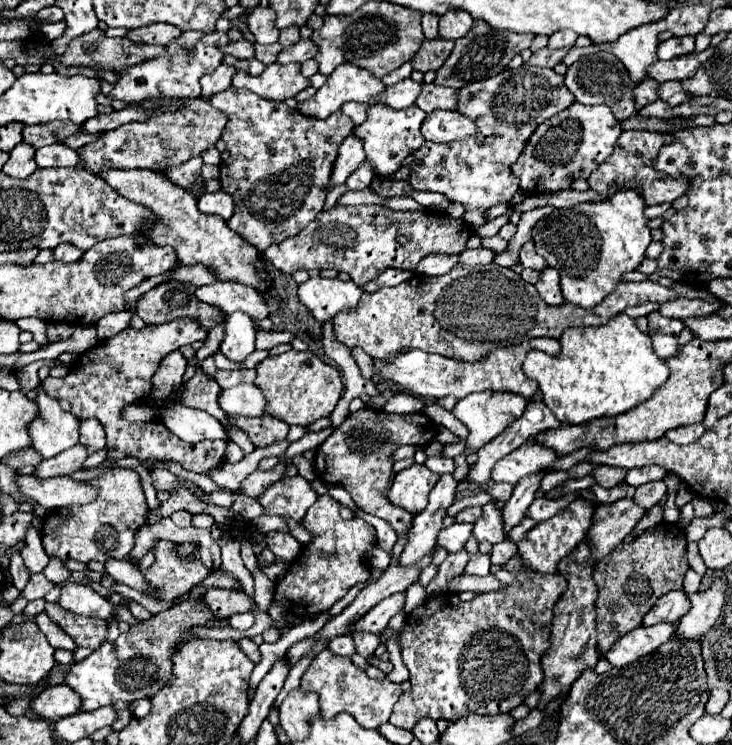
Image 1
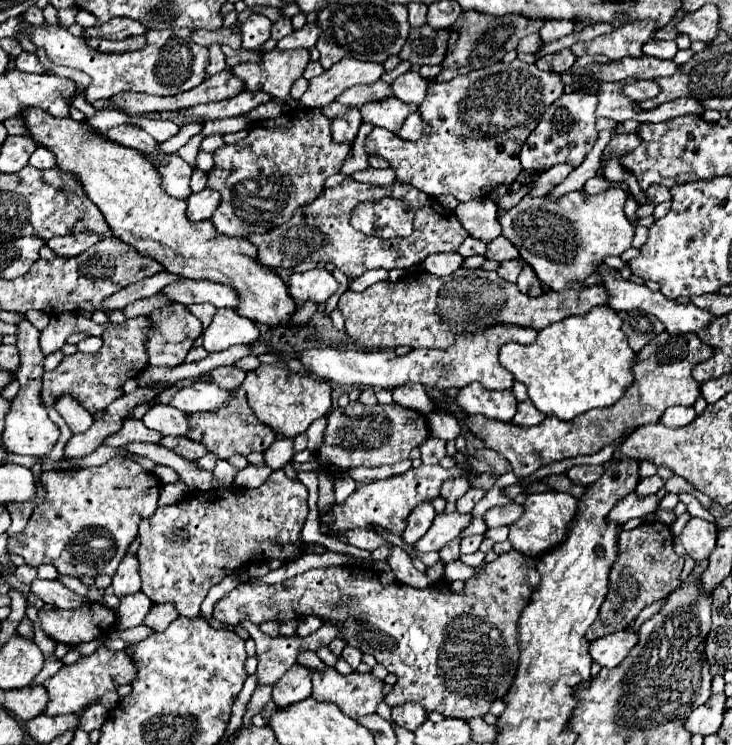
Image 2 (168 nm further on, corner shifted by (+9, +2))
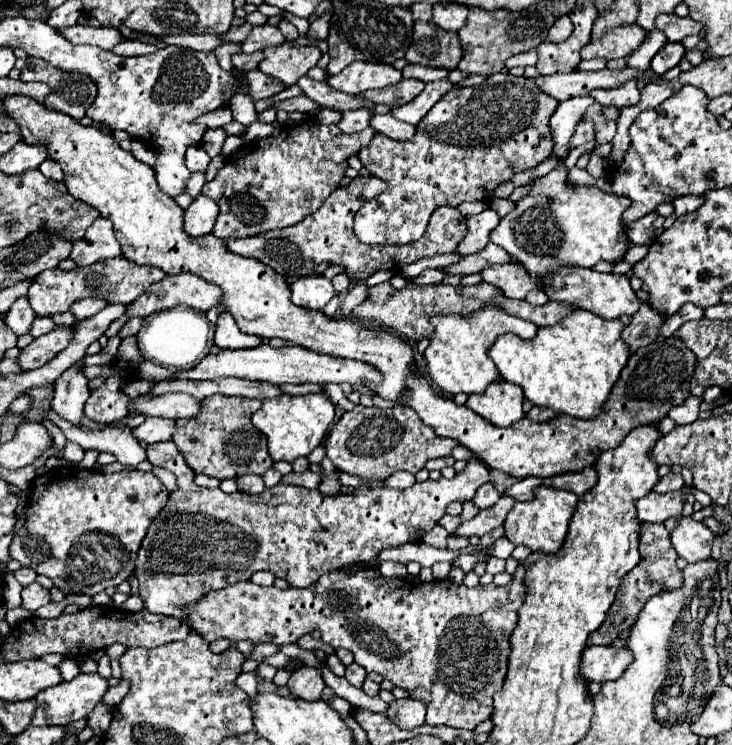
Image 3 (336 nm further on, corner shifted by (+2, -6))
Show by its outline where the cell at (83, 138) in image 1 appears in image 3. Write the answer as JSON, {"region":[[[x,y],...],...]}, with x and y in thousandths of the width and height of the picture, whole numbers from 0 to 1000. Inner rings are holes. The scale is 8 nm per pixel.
{"region":[[[310,183],[305,196],[302,208],[306,211],[316,211],[322,207],[333,196],[332,188],[328,183]]]}

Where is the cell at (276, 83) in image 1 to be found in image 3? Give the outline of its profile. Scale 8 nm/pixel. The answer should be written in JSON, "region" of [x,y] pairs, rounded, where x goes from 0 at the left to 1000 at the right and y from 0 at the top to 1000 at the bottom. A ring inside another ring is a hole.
{"region":[[[389,56],[378,64],[362,64],[359,72],[362,81],[354,86],[354,94],[387,115],[406,113],[406,107],[439,78],[439,67],[433,62],[406,62],[400,56]]]}

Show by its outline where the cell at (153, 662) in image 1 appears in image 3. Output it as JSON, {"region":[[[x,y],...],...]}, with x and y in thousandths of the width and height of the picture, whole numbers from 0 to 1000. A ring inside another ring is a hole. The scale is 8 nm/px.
{"region":[[[133,902],[130,905],[105,905],[97,915],[83,915],[83,918],[70,921],[70,923],[64,923],[64,926],[59,926],[48,934],[51,953],[48,953],[48,961],[45,961],[42,972],[45,974],[72,974],[72,972],[92,974],[102,966],[119,964],[146,926],[149,926],[146,910],[135,907]]]}

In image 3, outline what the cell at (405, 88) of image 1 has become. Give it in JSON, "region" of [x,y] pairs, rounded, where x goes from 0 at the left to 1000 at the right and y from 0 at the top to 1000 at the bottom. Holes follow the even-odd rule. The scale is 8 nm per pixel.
{"region":[[[419,102],[408,105],[406,113],[417,123],[417,129],[430,134],[439,145],[449,145],[449,148],[460,148],[460,150],[474,150],[474,148],[510,145],[512,142],[507,134],[496,132],[493,126],[480,129],[480,126],[471,126],[471,123],[463,123],[463,121],[452,121],[444,110],[430,110],[430,107],[419,105]]]}

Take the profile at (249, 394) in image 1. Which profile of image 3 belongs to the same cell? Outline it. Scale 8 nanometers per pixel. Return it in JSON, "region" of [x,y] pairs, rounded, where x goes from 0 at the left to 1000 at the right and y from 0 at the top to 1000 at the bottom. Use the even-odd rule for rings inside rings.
{"region":[[[223,529],[223,532],[190,532],[176,540],[176,548],[201,558],[220,561],[264,561],[275,550],[275,540],[258,529]]]}

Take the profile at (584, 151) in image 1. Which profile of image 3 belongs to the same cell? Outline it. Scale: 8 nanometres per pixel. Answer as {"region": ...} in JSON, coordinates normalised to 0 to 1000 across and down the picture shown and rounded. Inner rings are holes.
{"region":[[[780,132],[775,137],[764,137],[761,148],[753,156],[753,177],[755,177],[755,204],[753,212],[766,215],[777,204],[780,183],[786,180],[788,166],[796,161],[802,145],[813,137],[813,132]]]}

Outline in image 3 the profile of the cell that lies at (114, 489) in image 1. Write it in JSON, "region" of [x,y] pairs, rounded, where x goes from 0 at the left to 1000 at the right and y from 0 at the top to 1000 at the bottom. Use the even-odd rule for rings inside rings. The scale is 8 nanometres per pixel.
{"region":[[[105,626],[67,631],[42,647],[37,698],[12,744],[29,760],[67,773],[89,797],[130,800],[182,770],[193,725],[228,671],[231,660],[209,634],[143,636]]]}

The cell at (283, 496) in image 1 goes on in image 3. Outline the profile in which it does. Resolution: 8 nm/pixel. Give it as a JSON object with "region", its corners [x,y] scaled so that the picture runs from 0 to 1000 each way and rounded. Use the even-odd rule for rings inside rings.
{"region":[[[234,591],[201,599],[201,617],[209,626],[236,634],[242,639],[245,655],[242,660],[231,663],[228,679],[212,695],[212,701],[206,701],[206,709],[190,736],[184,773],[190,779],[190,797],[195,800],[198,816],[204,821],[239,827],[250,835],[255,835],[253,811],[264,811],[291,792],[340,779],[351,765],[367,765],[378,776],[389,776],[400,789],[419,789],[444,768],[452,768],[463,760],[490,754],[512,757],[512,749],[523,736],[542,736],[556,728],[572,728],[578,717],[583,717],[583,711],[589,711],[605,695],[608,682],[616,674],[643,671],[652,655],[668,647],[668,631],[657,620],[641,617],[635,631],[624,634],[616,644],[602,639],[600,644],[570,647],[553,658],[499,652],[488,655],[482,663],[460,663],[444,668],[436,658],[378,650],[373,655],[362,655],[357,663],[307,663],[302,655],[272,655],[264,647],[264,631],[255,626],[250,609],[245,609],[245,601]]]}

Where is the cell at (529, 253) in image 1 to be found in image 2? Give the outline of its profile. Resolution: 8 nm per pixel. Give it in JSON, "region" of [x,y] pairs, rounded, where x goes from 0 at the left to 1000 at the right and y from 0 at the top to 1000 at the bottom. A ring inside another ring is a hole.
{"region":[[[686,317],[675,319],[672,325],[667,325],[667,336],[661,341],[664,349],[680,349],[680,352],[689,352],[689,349],[699,349],[699,346],[708,346],[705,341],[705,333]]]}

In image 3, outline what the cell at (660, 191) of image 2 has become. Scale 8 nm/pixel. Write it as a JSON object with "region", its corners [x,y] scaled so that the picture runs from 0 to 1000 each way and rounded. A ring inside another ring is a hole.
{"region":[[[928,263],[928,266],[919,268],[919,277],[922,277],[922,287],[925,290],[949,285],[958,274],[960,274],[960,263]]]}

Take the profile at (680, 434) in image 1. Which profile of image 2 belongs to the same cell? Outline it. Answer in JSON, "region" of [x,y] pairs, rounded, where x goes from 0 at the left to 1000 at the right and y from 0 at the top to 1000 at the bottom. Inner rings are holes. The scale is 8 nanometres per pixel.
{"region":[[[915,545],[913,550],[907,550],[902,566],[913,574],[929,574],[943,569],[951,561],[948,548],[937,548],[937,545]]]}

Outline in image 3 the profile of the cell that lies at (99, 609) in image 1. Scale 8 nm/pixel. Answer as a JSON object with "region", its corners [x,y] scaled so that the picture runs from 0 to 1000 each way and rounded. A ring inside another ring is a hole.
{"region":[[[45,781],[45,784],[40,784],[40,787],[34,787],[31,789],[31,795],[29,795],[29,803],[31,803],[31,816],[34,819],[40,819],[40,821],[48,821],[51,816],[56,816],[56,813],[61,813],[61,811],[70,811],[70,797],[67,797],[67,792],[61,792],[56,784],[51,784],[51,781]]]}

